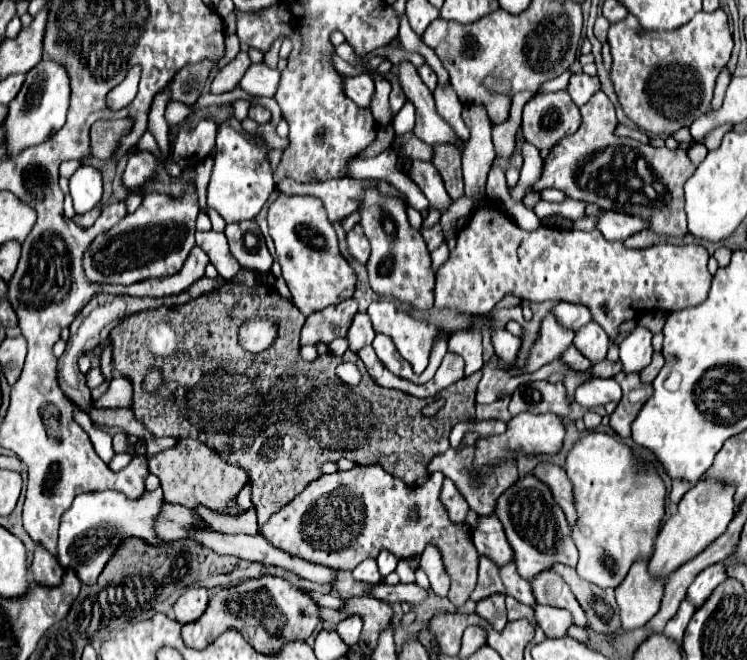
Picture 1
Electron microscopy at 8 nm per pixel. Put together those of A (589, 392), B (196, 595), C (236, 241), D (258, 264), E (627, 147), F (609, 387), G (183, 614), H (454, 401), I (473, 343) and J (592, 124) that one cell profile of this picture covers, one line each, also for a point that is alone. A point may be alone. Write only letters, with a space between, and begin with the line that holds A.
A F
B G
C D
E J
H
I

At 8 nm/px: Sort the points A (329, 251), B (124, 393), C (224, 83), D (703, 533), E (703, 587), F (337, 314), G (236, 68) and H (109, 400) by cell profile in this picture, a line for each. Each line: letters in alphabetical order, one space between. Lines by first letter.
A
B H
C G
D
E
F

